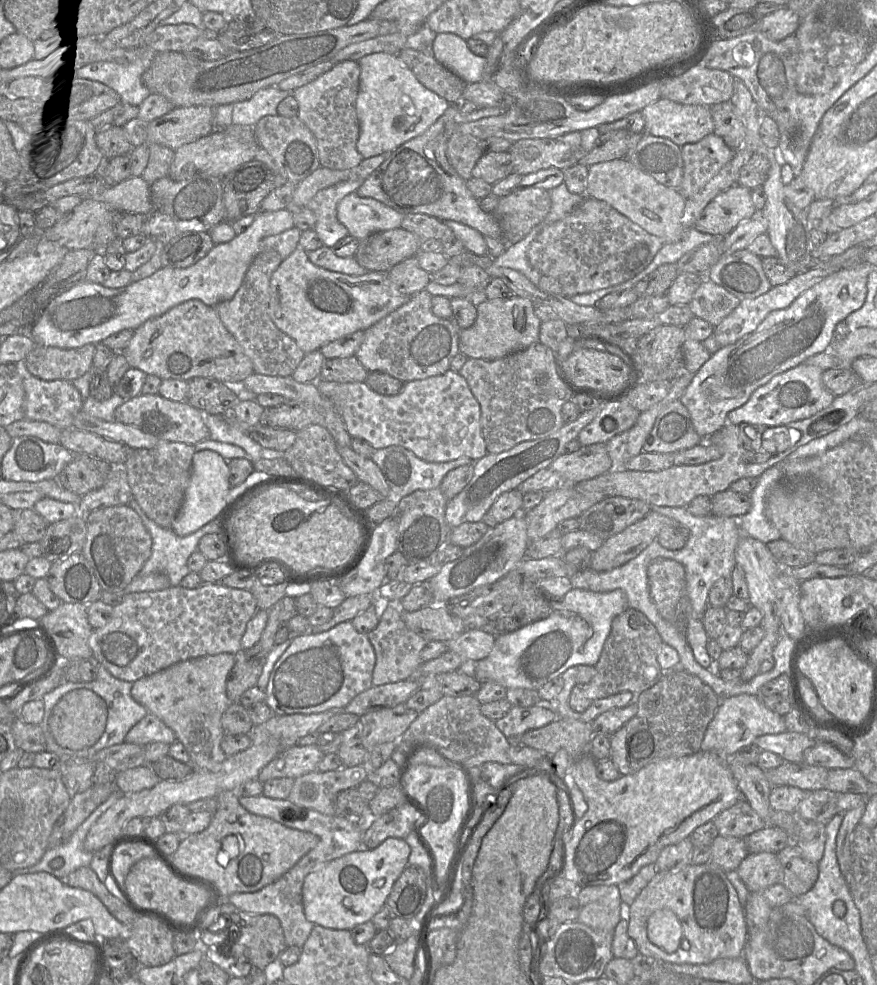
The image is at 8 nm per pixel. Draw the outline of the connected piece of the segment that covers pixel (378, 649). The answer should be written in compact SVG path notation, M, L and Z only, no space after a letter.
M386 602L381 607L381 617L378 625L367 633L373 645L376 662L372 675L372 683L375 686L395 683L414 677L418 667L423 663L420 653L427 640L410 630L401 617L401 609L393 602Z

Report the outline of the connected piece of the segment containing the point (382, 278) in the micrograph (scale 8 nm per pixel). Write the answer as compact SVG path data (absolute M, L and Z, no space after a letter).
M298 246L271 276L269 314L273 323L308 354L331 341L365 331L410 298L397 291L386 274L368 272L353 276L333 272L313 264Z

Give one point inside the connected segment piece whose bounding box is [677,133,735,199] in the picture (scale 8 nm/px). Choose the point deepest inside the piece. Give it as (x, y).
(702, 160)

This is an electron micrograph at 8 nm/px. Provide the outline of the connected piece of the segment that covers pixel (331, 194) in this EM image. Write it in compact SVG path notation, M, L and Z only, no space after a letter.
M354 179L337 183L317 192L308 203L307 207L316 217L314 231L324 246L332 248L339 240L349 235L346 227L337 219L337 205L344 197L356 192L363 182Z

